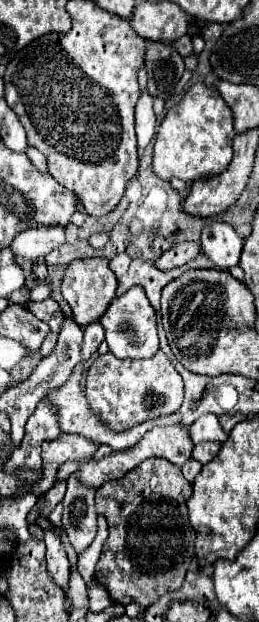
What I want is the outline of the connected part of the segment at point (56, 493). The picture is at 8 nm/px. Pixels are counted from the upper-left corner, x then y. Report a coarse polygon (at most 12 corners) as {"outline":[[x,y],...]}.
{"outline":[[65,480],[41,494],[27,516],[34,524],[39,515],[47,517],[65,496]]}

